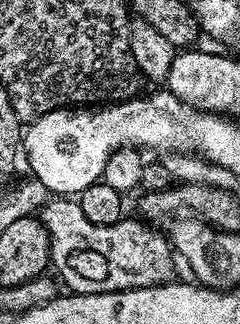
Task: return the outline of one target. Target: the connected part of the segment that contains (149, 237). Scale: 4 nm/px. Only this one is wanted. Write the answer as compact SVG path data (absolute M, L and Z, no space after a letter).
M51 198L42 205L41 219L47 228L47 238L51 241L51 264L59 271L59 276L75 294L97 294L98 292L124 292L130 288L152 288L155 284L165 284L175 272L175 260L171 241L166 235L154 232L150 223L142 219L124 218L109 226L97 226L81 214L81 206L75 198Z

